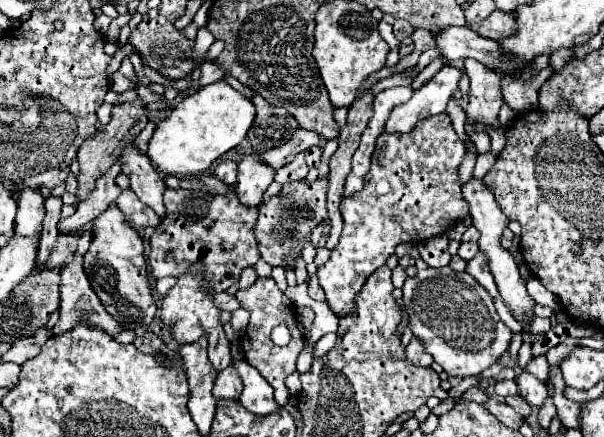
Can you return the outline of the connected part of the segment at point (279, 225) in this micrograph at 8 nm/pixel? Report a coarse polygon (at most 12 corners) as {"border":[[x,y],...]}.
{"border":[[326,179],[294,181],[264,201],[260,257],[294,269],[326,221]]}

